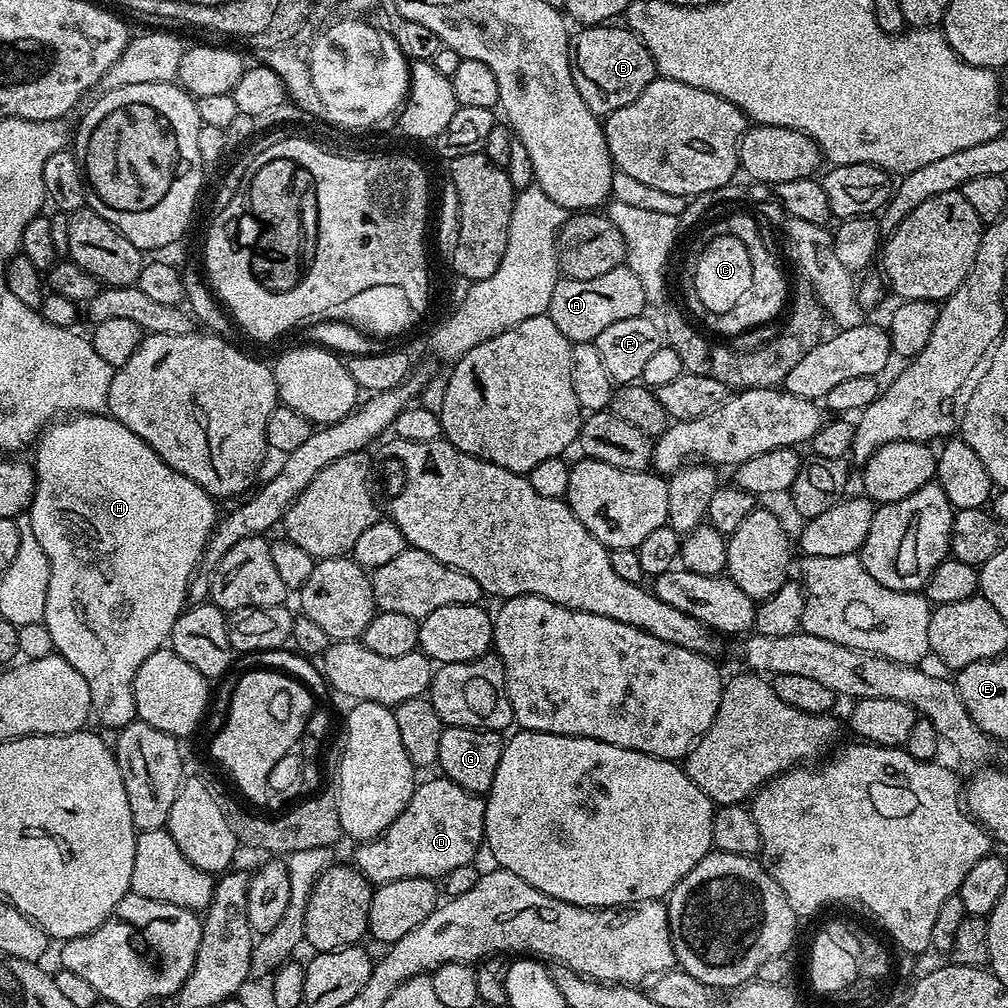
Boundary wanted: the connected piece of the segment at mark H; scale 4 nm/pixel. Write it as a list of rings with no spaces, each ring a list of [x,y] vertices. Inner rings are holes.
[[[72,414],[59,422],[53,422],[40,433],[35,441],[36,460],[34,467],[36,470],[36,489],[32,506],[26,513],[27,523],[32,525],[34,538],[38,538],[38,543],[42,545],[42,550],[46,550],[46,558],[50,562],[50,586],[46,590],[46,610],[42,623],[46,630],[50,630],[52,647],[82,678],[86,678],[86,686],[90,686],[90,702],[92,712],[111,730],[125,728],[127,724],[137,719],[136,707],[134,706],[134,674],[138,674],[138,666],[150,658],[160,648],[169,643],[174,622],[179,618],[180,613],[186,607],[188,600],[188,583],[192,581],[192,574],[196,571],[199,563],[204,558],[204,547],[210,538],[212,528],[218,519],[216,512],[217,501],[198,482],[190,482],[186,474],[178,474],[134,430],[126,430],[122,422],[118,422],[110,414]]]

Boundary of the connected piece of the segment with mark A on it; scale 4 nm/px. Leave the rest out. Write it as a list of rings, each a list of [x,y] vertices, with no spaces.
[[[627,266],[609,270],[598,278],[570,280],[560,278],[554,286],[550,297],[547,315],[562,330],[562,334],[573,344],[581,344],[587,340],[595,342],[598,334],[606,330],[606,326],[614,326],[614,322],[622,322],[622,318],[634,318],[641,315],[649,307],[646,293],[642,290],[639,275]]]

